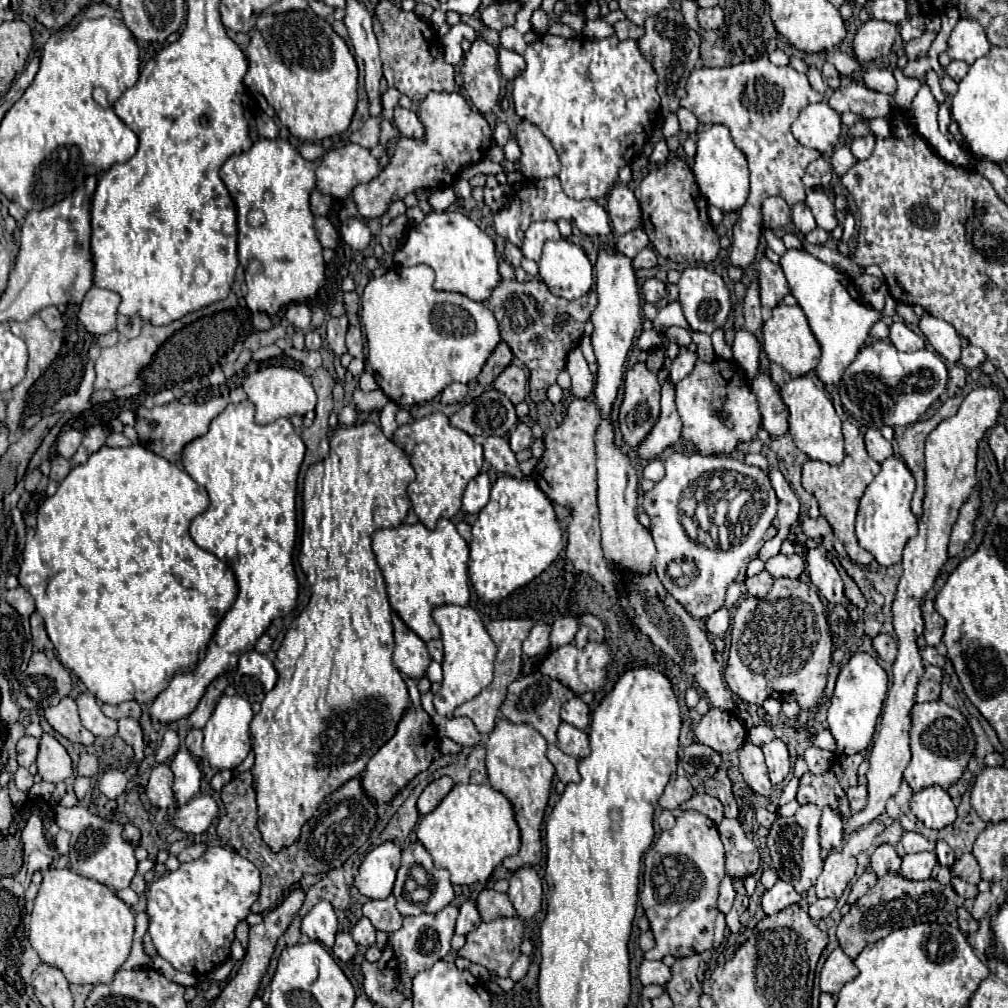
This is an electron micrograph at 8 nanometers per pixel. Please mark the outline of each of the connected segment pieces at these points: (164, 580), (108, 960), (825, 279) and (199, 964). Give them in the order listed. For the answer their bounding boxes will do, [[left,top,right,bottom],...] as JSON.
[[19,445,237,705],[29,867,135,985],[781,249,881,385],[147,845,261,975]]

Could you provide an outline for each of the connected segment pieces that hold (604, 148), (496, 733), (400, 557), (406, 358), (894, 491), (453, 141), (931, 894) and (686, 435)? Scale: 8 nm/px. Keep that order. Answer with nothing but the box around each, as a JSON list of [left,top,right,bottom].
[[513,35,659,199],[485,719,555,871],[373,519,469,643],[361,265,501,407],[855,457,917,567],[353,93,493,219],[837,873,959,959],[675,357,761,455]]

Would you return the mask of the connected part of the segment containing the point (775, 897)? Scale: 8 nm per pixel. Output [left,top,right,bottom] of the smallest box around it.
[763,881,801,915]

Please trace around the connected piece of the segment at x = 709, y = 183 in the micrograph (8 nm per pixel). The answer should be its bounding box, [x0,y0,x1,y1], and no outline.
[691,125,749,213]

